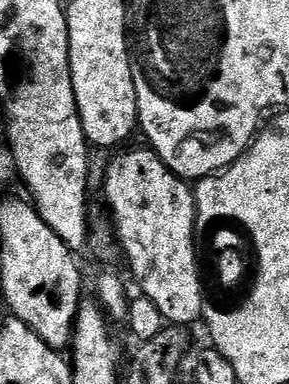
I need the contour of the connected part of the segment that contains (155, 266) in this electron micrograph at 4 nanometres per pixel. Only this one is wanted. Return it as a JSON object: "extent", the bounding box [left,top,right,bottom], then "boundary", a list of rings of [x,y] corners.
{"extent":[104,148,206,326],"boundary":[[[144,148],[122,153],[104,176],[104,200],[112,211],[110,223],[119,247],[120,244],[124,247],[124,256],[132,267],[132,276],[140,283],[139,291],[148,296],[158,310],[162,310],[169,325],[192,326],[195,320],[203,317],[206,303],[206,284],[198,259],[196,194],[193,185],[175,176],[157,152]]]}

